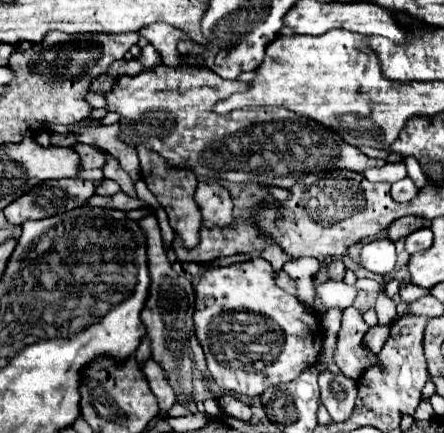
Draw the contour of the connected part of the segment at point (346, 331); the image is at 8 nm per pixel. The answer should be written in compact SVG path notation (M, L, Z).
M353 306L343 310L343 320L337 332L337 346L333 358L347 378L359 380L363 372L373 366L371 354L367 354L367 348L363 346L367 330L369 326L365 324L359 310L355 310Z

